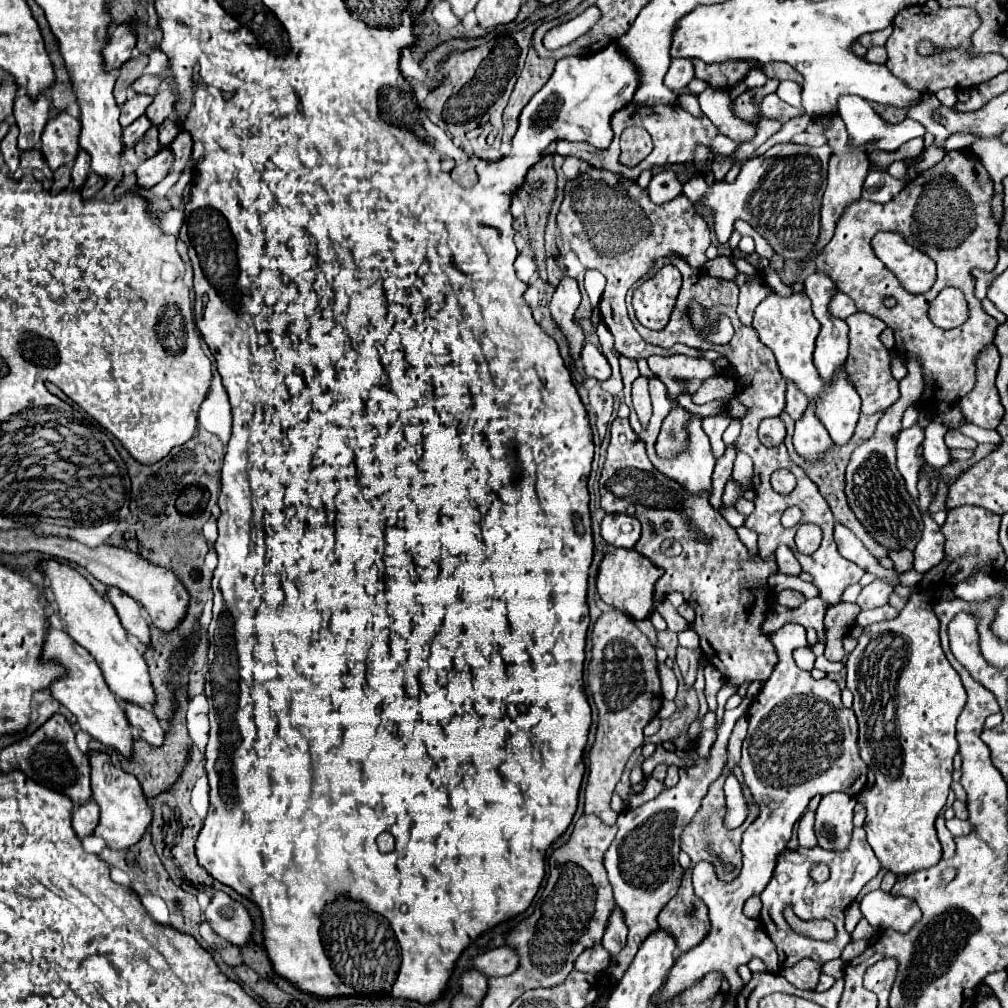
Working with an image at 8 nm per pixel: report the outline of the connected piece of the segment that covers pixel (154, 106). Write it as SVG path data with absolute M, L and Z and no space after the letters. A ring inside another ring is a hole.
M165 89L165 91L161 91L161 93L155 95L153 103L151 103L151 105L147 107L147 111L145 111L153 125L161 125L161 123L173 113L175 99L177 99L177 95L175 95L175 91L171 91L171 89Z

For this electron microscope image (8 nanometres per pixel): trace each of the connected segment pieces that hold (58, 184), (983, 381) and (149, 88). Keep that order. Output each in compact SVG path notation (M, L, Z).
M63 165L55 171L55 179L53 179L53 187L51 187L51 193L59 193L63 189L67 189L71 185L71 167L69 165Z
M993 343L983 347L977 359L977 383L969 395L959 401L965 419L983 429L995 429L1003 417L1003 405L995 387L999 369L999 351Z
M141 75L133 85L131 89L135 93L147 93L147 95L155 95L157 93L157 87L161 85L163 77L161 75Z

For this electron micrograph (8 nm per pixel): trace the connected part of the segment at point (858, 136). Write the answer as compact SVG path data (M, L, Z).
M845 95L839 99L839 115L849 125L849 137L855 147L873 142L875 149L895 151L903 143L923 137L925 127L913 119L903 119L897 125L887 125L865 99L855 95Z

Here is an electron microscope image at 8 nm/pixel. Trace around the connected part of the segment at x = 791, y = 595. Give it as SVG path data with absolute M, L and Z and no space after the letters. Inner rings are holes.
M785 589L785 591L779 593L779 603L781 603L783 607L787 607L787 609L795 609L795 607L799 607L803 601L805 601L805 597L803 597L801 593L797 593L797 591Z

